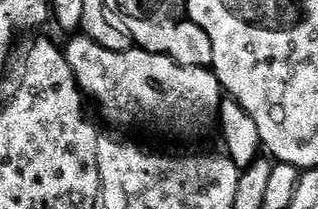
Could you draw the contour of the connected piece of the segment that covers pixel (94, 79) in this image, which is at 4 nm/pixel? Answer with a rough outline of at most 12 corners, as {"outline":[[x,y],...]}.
{"outline":[[63,45],[82,94],[121,125],[201,133],[212,68],[164,52]]}

